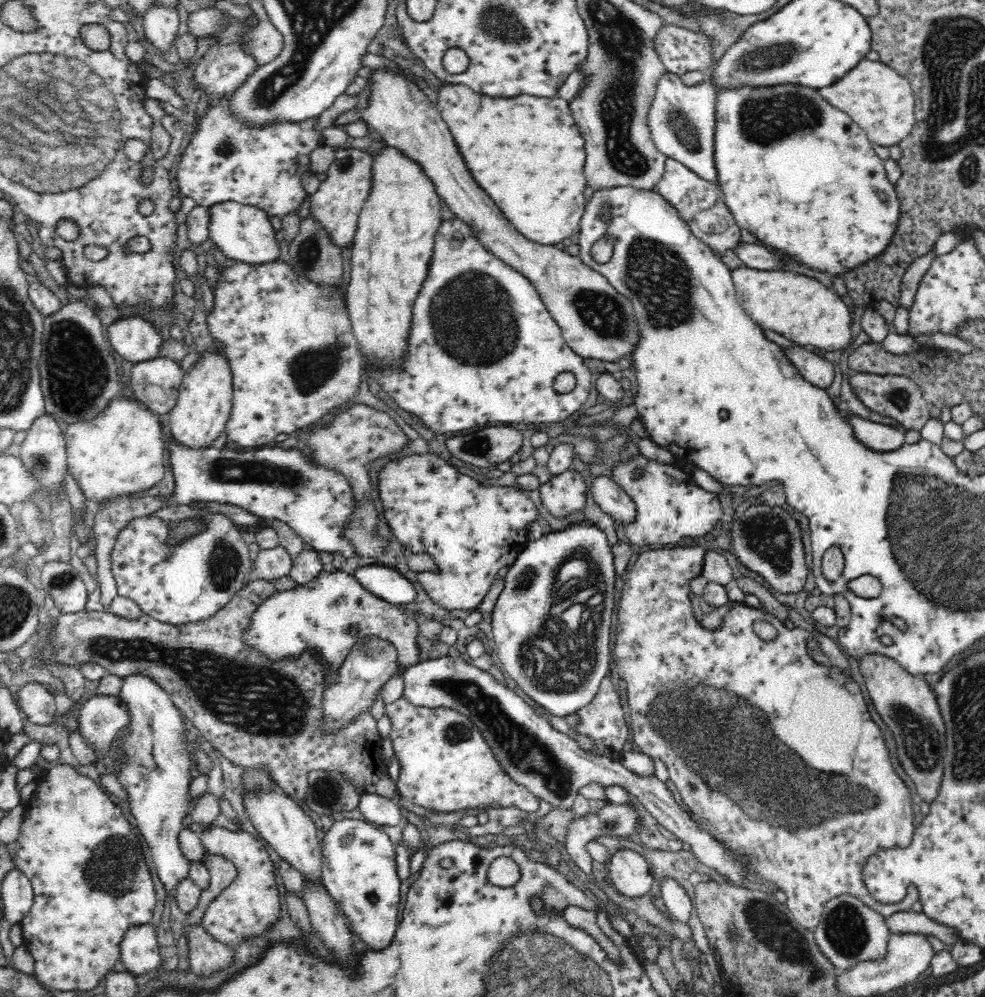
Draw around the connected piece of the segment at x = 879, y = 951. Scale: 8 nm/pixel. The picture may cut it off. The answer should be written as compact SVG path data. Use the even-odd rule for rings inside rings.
M850 894L832 898L826 905L822 920L813 932L822 953L834 963L834 966L839 970L850 970L860 962L878 961L884 958L892 932L882 914L878 914L862 900Z

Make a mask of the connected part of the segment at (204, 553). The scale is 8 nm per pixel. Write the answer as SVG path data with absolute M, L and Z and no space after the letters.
M201 514L200 517L206 522L206 529L202 534L182 539L178 546L168 544L170 521L156 516L132 517L127 521L116 533L109 554L109 571L115 580L117 595L133 600L146 616L172 626L201 623L222 610L242 590L242 584L250 574L253 567L248 553L250 548L242 539L238 525L230 518L218 514Z

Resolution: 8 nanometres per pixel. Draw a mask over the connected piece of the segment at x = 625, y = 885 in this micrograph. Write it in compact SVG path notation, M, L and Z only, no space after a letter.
M618 850L612 856L609 871L614 887L626 897L647 894L654 881L648 862L634 850Z

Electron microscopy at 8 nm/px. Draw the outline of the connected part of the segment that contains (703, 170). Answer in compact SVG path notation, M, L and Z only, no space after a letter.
M666 74L650 108L650 129L658 150L667 158L682 162L692 172L708 182L717 184L718 171L714 156L714 142L717 131L718 92L709 81L688 86L680 79L680 75Z

